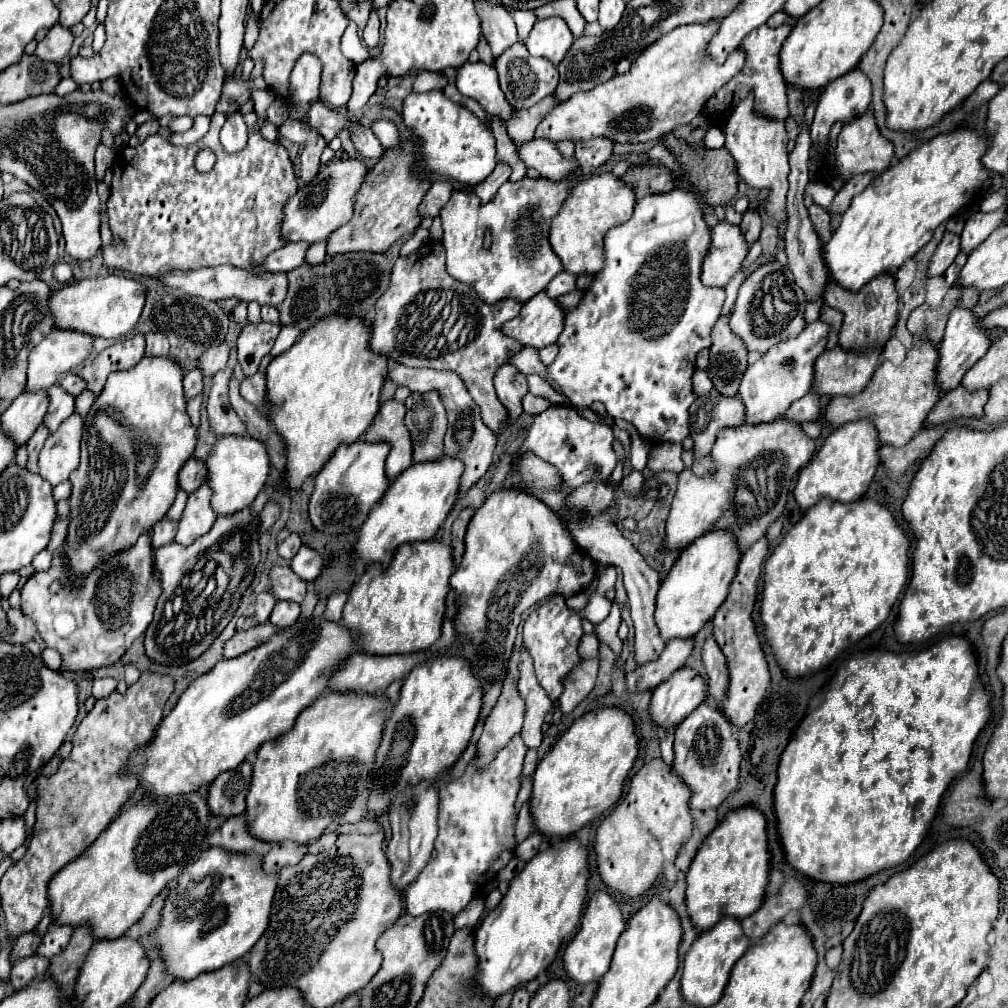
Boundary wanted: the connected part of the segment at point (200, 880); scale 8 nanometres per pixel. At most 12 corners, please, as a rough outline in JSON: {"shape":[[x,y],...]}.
{"shape":[[209,847],[155,931],[173,977],[249,953],[279,873]]}

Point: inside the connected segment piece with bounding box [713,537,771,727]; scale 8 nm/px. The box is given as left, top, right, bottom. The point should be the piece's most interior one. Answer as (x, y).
(735, 632)

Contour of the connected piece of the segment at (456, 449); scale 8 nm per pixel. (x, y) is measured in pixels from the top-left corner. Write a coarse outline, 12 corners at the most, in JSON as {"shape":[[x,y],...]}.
{"shape":[[395,365],[389,379],[437,389],[447,409],[445,455],[465,463],[461,493],[485,475],[495,435],[463,379]]}

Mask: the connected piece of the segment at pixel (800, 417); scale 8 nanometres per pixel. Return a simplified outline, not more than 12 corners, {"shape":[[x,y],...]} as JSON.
{"shape":[[819,393],[793,403],[785,417],[803,423],[819,419]]}

